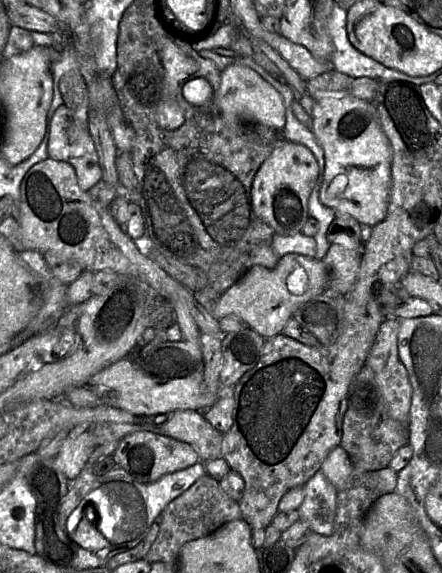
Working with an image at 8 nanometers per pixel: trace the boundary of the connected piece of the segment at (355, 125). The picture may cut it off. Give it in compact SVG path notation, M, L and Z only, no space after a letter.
M353 96L313 99L311 131L324 151L324 176L319 191L320 202L334 210L335 215L354 218L360 225L372 228L387 215L391 190L392 149L379 124L370 101Z

